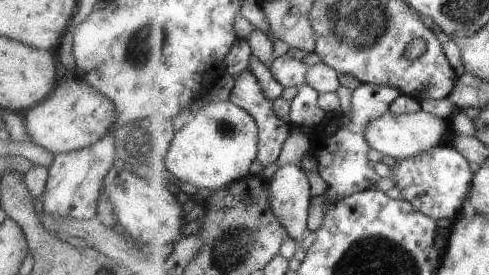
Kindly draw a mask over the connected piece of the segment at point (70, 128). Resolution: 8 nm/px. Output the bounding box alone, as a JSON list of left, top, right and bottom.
[21,73,116,155]

